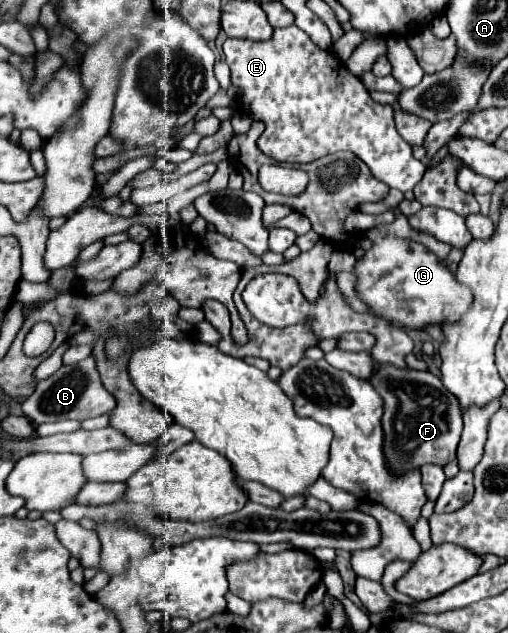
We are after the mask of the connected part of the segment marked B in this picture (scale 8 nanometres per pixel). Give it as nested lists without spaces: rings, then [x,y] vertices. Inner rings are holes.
[[[83,359],[83,363],[61,367],[57,373],[53,373],[49,379],[37,383],[35,391],[21,403],[21,409],[25,417],[29,417],[33,423],[47,423],[47,421],[63,421],[63,419],[91,419],[109,413],[115,407],[115,399],[111,393],[103,387],[95,359]]]

